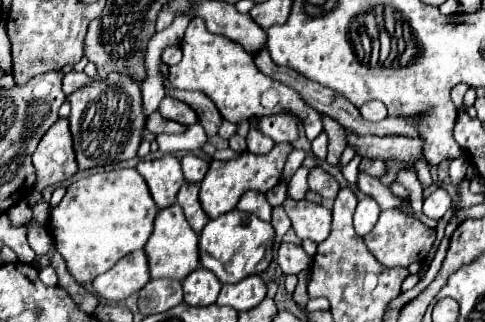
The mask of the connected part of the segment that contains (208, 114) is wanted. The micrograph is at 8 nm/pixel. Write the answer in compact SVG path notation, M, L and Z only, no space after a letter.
M160 65L160 73L164 77L164 87L166 87L166 93L172 95L174 99L182 99L186 105L190 105L196 113L198 113L198 119L206 131L208 137L214 137L218 135L218 127L222 123L222 115L218 113L216 105L212 103L210 97L206 97L204 93L200 91L180 91L180 89L174 89L168 81L168 65Z

